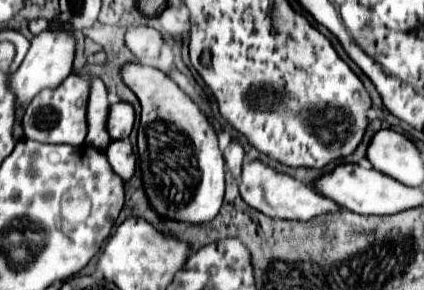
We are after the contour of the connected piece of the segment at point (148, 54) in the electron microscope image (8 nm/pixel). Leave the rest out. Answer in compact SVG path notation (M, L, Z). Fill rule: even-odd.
M131 26L125 34L125 46L137 60L157 58L161 44L161 34L149 26Z

